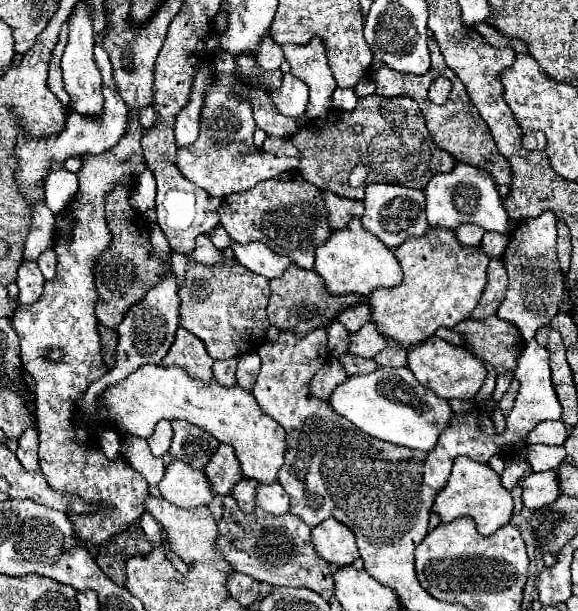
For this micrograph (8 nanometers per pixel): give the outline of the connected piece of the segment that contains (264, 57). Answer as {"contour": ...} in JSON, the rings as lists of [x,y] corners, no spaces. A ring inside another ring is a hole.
{"contour":[[[266,34],[266,38],[262,38],[260,42],[260,50],[256,54],[252,54],[252,58],[256,60],[256,64],[262,68],[262,70],[278,70],[280,64],[284,62],[284,54],[282,54],[282,48],[280,44],[276,44],[272,40],[270,34]]]}

